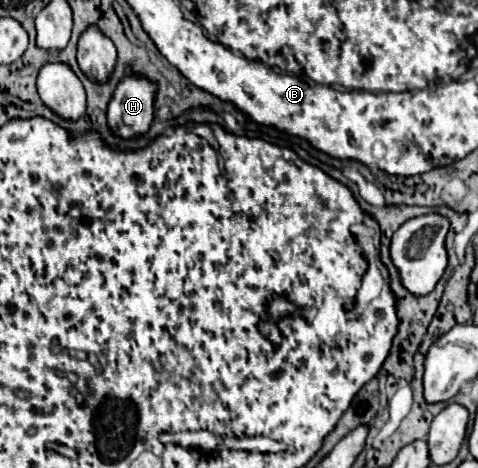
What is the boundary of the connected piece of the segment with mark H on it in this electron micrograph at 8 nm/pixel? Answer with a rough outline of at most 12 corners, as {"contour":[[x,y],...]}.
{"contour":[[124,76],[108,104],[122,138],[144,134],[154,118],[154,84]]}

